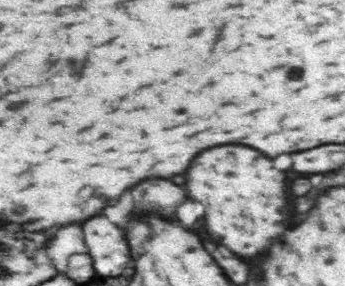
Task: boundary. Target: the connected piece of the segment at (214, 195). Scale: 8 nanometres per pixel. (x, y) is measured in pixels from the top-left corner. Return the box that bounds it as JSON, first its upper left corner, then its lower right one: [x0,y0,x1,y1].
[187,145,293,257]

